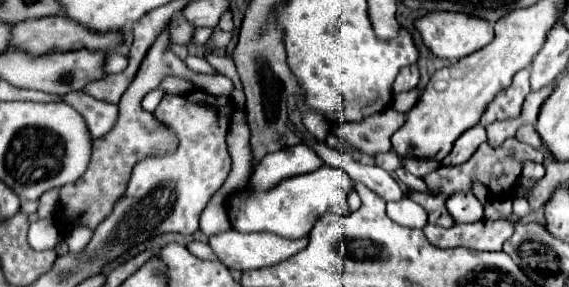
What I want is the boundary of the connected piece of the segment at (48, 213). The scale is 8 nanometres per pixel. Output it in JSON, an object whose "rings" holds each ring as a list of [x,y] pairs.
{"rings":[[[53,188],[53,190],[45,192],[39,198],[39,210],[37,210],[37,214],[41,218],[51,218],[53,212],[57,210],[57,204],[59,204],[59,188]]]}

